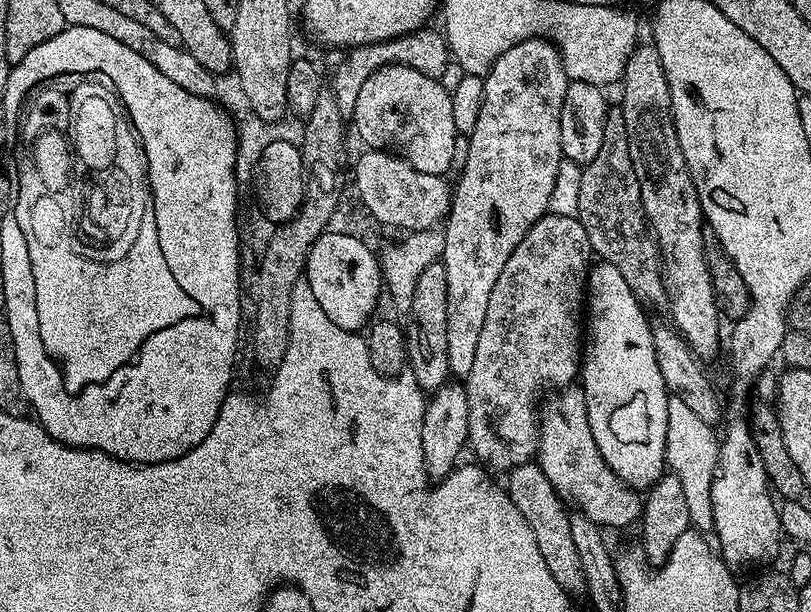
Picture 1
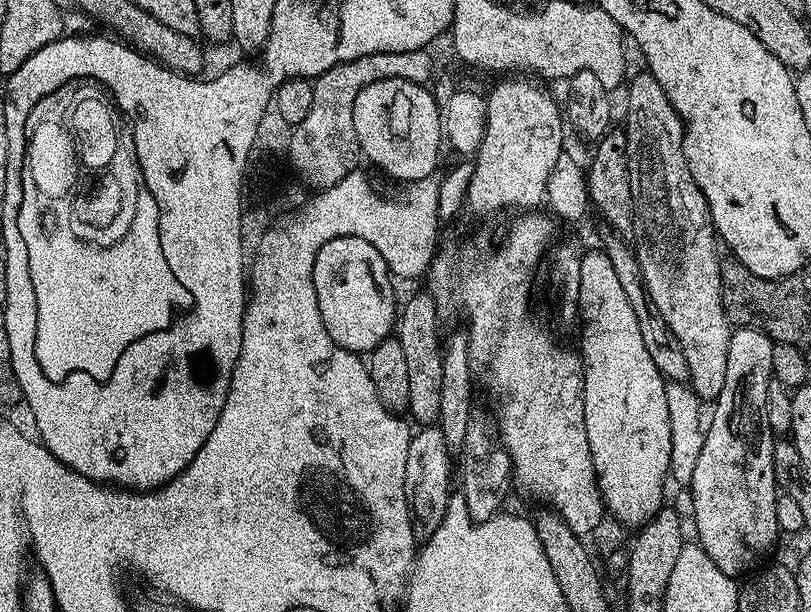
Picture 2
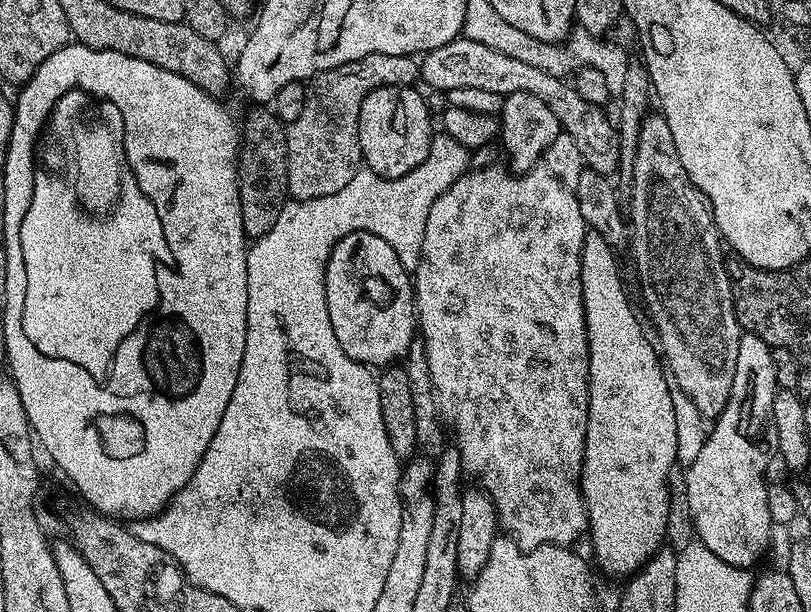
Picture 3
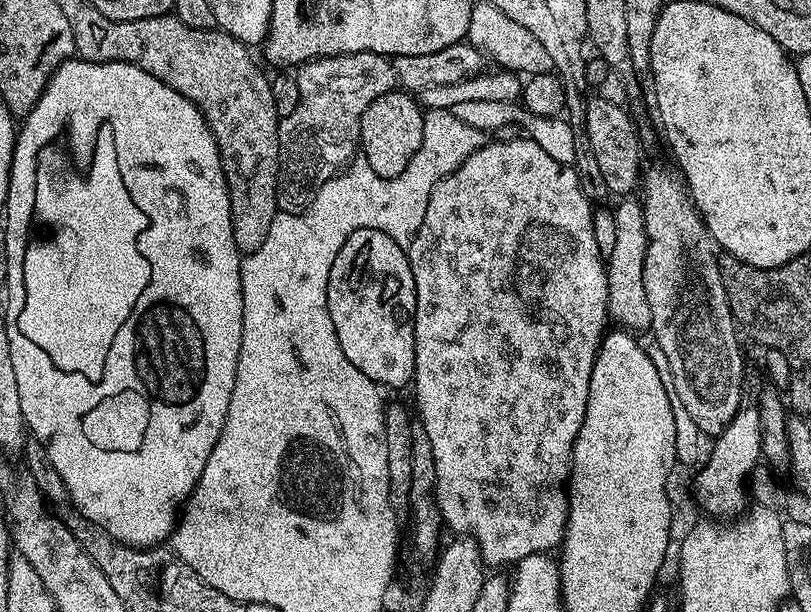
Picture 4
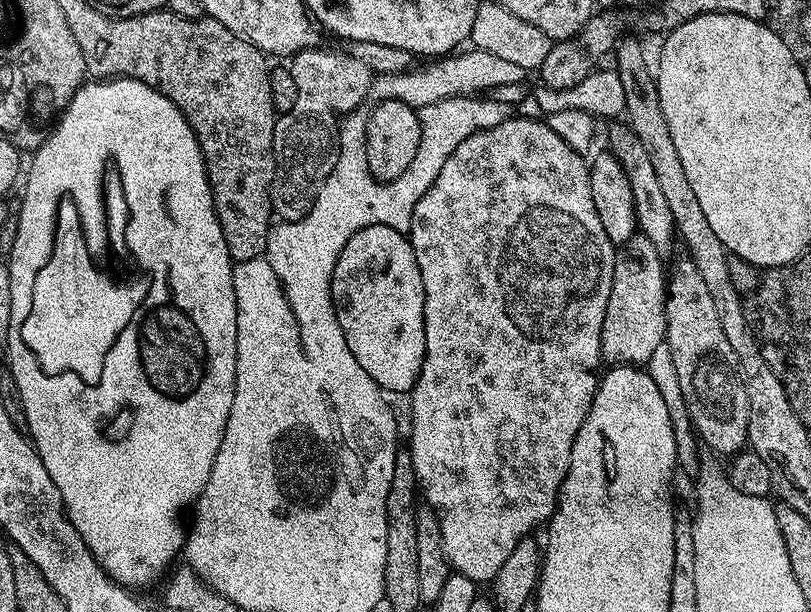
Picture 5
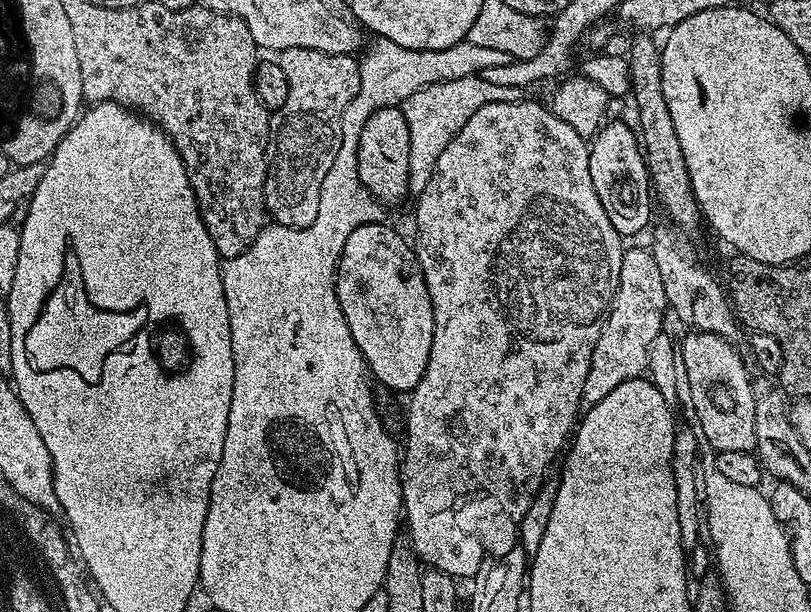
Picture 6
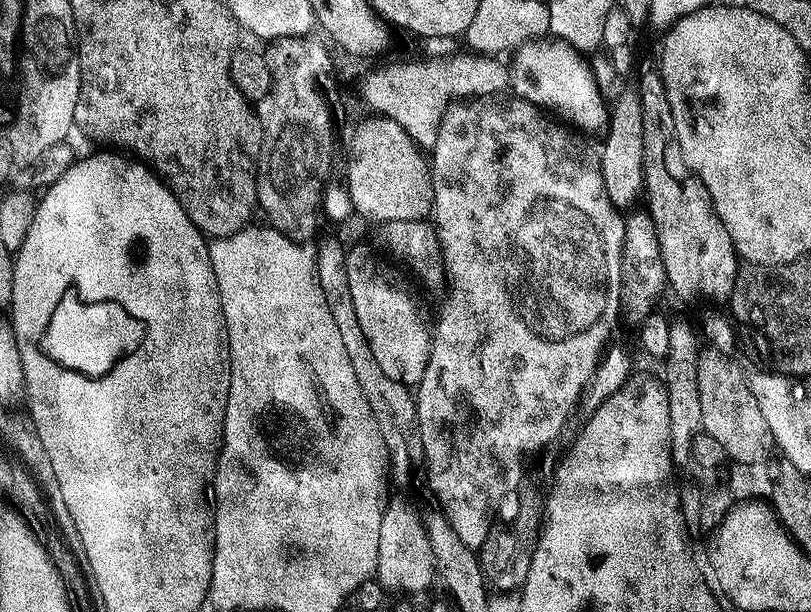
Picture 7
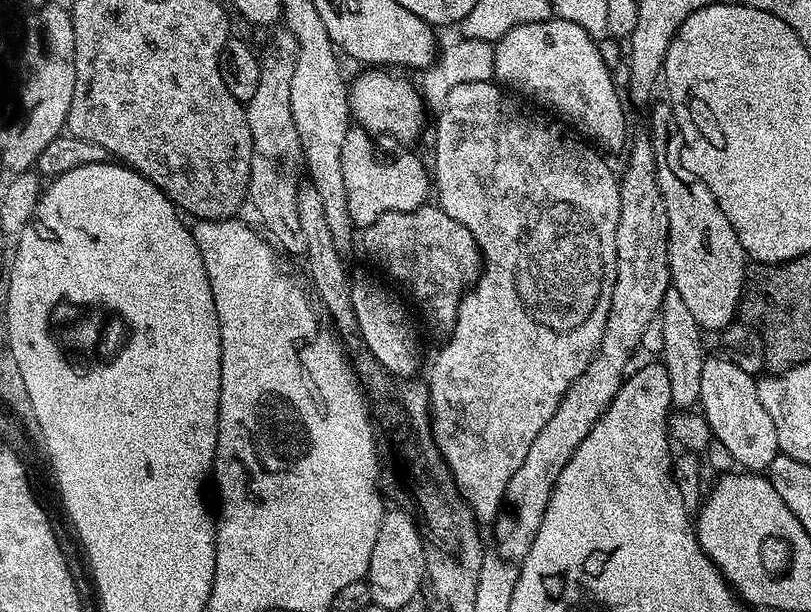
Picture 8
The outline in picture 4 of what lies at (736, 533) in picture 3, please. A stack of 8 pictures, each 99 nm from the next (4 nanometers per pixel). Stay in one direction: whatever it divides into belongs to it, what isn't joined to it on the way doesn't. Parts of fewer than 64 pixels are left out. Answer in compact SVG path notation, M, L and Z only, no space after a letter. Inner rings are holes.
M741 403L730 422L730 426L720 436L715 437L713 444L716 445L713 446L712 453L709 456L707 453L702 464L704 469L696 476L696 500L712 515L709 517L732 516L731 518L736 518L749 507L750 477L753 469L762 460L761 442L762 430L760 429L759 407L755 403Z

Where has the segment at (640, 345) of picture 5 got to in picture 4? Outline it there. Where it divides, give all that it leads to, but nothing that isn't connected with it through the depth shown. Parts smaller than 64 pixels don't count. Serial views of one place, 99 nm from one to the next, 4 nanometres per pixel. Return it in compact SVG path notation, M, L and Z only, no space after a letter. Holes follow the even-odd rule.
M634 196L623 197L614 208L616 244L608 250L605 268L607 270L607 300L609 317L620 323L623 329L639 332L649 329L650 302L647 301L645 288L645 258L648 235L645 230L643 203Z

